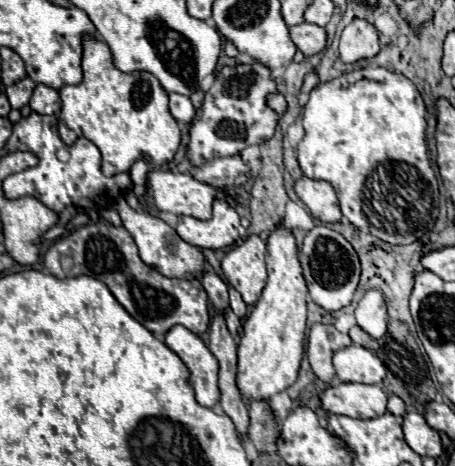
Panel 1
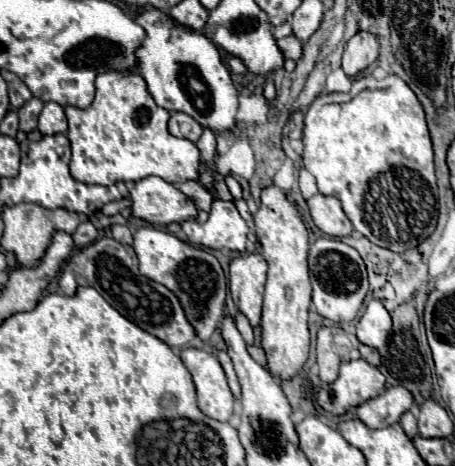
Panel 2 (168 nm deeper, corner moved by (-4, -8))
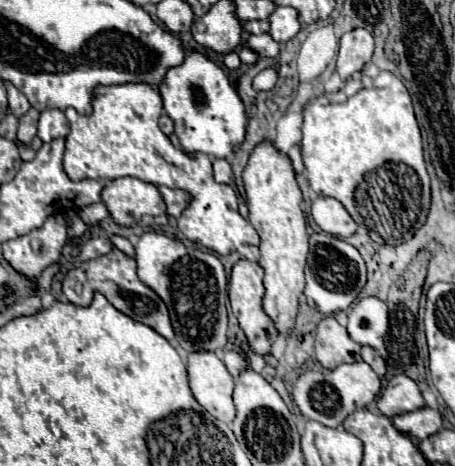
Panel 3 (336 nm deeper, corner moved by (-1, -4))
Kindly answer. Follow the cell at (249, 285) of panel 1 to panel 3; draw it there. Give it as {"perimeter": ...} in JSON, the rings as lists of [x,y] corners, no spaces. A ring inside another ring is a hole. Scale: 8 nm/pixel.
{"perimeter":[[[239,260],[233,266],[231,272],[231,280],[229,280],[229,300],[231,300],[231,310],[239,320],[241,330],[247,336],[249,348],[251,352],[259,354],[259,356],[271,356],[273,354],[273,344],[281,338],[281,334],[277,332],[273,320],[269,320],[269,316],[263,310],[263,296],[265,296],[265,286],[263,286],[263,268],[255,262],[247,262],[247,260]]]}

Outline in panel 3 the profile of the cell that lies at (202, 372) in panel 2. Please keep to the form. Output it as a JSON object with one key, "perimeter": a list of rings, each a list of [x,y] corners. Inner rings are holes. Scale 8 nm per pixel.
{"perimeter":[[[193,352],[187,362],[189,386],[197,402],[217,420],[231,422],[235,418],[233,378],[215,352]]]}

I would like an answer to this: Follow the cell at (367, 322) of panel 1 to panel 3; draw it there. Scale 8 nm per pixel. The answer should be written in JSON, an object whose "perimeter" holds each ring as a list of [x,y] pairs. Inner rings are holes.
{"perimeter":[[[363,298],[351,308],[347,332],[357,344],[365,344],[379,350],[385,346],[387,330],[389,310],[385,302],[377,298]]]}

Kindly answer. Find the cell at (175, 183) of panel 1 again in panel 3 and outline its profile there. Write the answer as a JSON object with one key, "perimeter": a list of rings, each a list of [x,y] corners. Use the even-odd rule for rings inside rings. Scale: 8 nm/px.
{"perimeter":[[[137,178],[109,180],[101,198],[109,216],[119,226],[133,226],[143,216],[165,214],[165,202],[157,186]]]}

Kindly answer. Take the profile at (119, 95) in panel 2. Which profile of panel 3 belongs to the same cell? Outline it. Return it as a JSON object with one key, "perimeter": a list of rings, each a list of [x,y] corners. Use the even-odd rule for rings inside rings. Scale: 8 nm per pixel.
{"perimeter":[[[119,84],[119,86],[99,86],[95,90],[95,100],[93,100],[93,114],[91,116],[81,116],[73,108],[67,108],[67,120],[71,126],[71,132],[67,136],[67,148],[65,148],[65,172],[71,180],[85,179],[108,179],[121,178],[121,176],[131,176],[139,178],[143,182],[155,184],[155,186],[169,186],[169,188],[181,188],[189,192],[189,204],[181,218],[177,220],[179,232],[193,244],[213,250],[217,254],[229,254],[237,250],[241,244],[259,244],[259,234],[251,226],[249,220],[241,218],[237,212],[237,194],[229,184],[219,184],[213,178],[213,168],[211,168],[211,158],[205,154],[195,154],[189,156],[183,150],[175,148],[171,140],[161,132],[159,128],[159,114],[163,112],[163,102],[161,94],[155,86],[149,84]]]}

